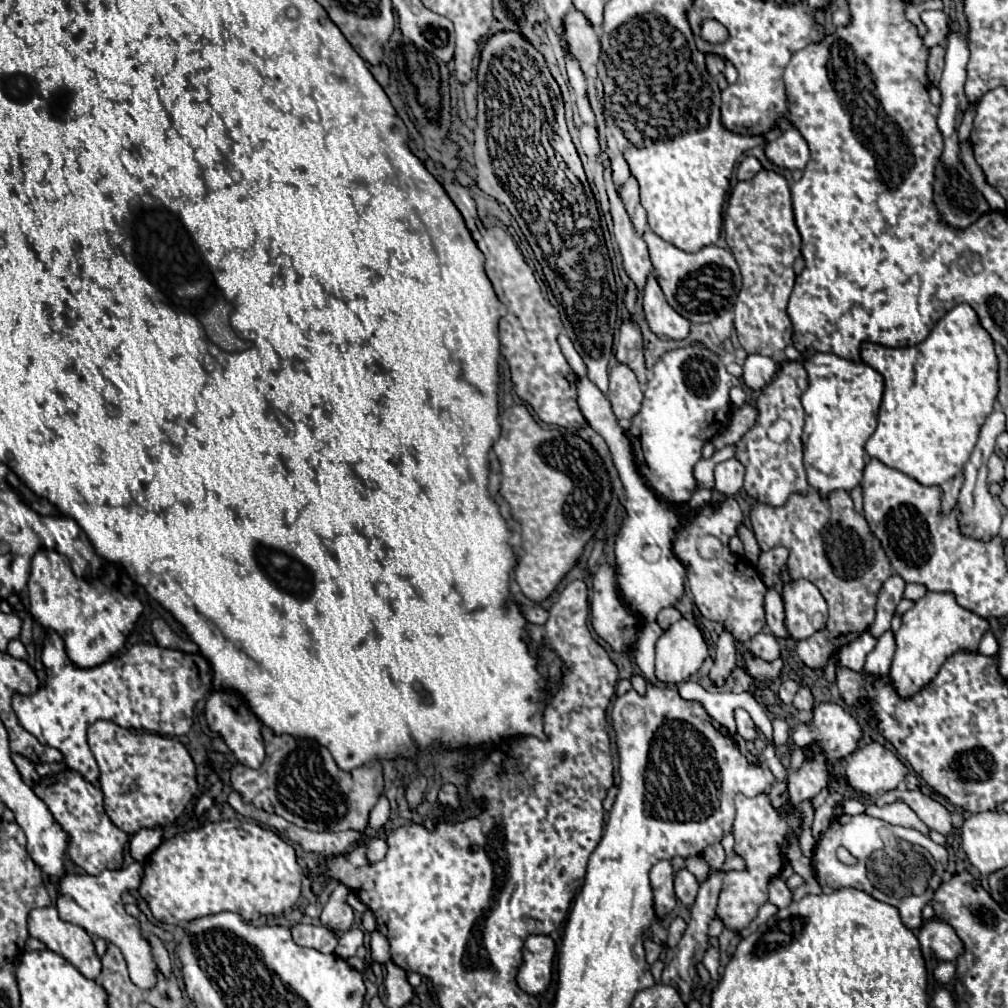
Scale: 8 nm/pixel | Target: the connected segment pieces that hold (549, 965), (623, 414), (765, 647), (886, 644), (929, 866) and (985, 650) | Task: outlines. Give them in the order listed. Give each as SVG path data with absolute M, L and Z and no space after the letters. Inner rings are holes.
M531 935L525 941L523 965L517 975L519 987L529 995L541 995L547 991L553 979L555 943L547 935Z
M617 363L609 371L607 399L611 401L617 419L631 419L641 409L643 391L635 373L627 365Z
M757 633L751 639L751 651L765 661L773 661L779 657L779 643L771 633Z
M885 631L877 639L875 649L869 653L865 671L873 673L873 675L889 675L893 653L895 653L895 637L893 637L893 631Z
M841 815L837 819L833 819L831 827L825 831L825 835L819 839L817 843L817 849L813 853L813 867L815 867L815 873L817 873L817 879L819 881L825 881L831 889L841 889L841 887L855 887L855 889L861 889L865 893L869 893L871 897L875 897L877 901L883 901L883 903L889 903L893 907L899 909L901 913L901 919L905 923L905 927L909 929L919 929L921 923L923 923L923 917L921 917L921 909L933 901L933 893L935 893L935 887L933 887L933 881L935 883L941 883L943 879L943 873L947 869L947 849L943 845L937 845L933 843L929 837L925 837L923 833L915 831L915 829L905 829L905 827L893 827L881 819L875 819L875 817L867 817L867 815ZM837 847L845 847L851 855L855 855L859 861L857 865L853 867L847 867L843 865L837 857L835 857L835 851Z
M987 631L983 637L981 637L981 643L979 643L979 651L983 655L995 655L995 651L999 649L999 643L997 643L997 637L993 635L993 631Z

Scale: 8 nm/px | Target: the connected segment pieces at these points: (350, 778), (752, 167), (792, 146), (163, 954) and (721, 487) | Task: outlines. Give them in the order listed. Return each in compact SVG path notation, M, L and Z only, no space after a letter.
M261 729L265 743L265 761L259 769L231 765L231 787L241 791L245 803L253 803L269 813L281 815L285 821L309 831L365 831L369 811L383 793L381 763L373 761L355 771L341 771L329 751L315 741L299 741L289 735L275 737L271 729Z
M745 157L737 169L737 177L739 181L745 181L745 179L751 179L757 171L761 169L761 163L755 159L755 157Z
M791 129L767 145L767 157L777 167L785 167L791 171L803 169L809 161L809 147L805 139L795 129Z
M150 934L148 940L151 943L153 957L155 957L158 969L166 978L169 978L171 976L171 959L168 951L156 935Z
M733 457L715 465L715 489L727 497L735 495L743 487L745 467Z

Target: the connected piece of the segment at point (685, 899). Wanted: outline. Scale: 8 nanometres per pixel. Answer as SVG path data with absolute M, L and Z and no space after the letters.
M681 869L675 875L675 895L685 907L691 907L697 897L697 879L687 869Z

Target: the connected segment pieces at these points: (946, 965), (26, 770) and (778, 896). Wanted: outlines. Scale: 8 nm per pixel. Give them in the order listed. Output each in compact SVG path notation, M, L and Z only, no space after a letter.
M949 961L939 963L939 967L935 969L935 979L943 985L951 983L955 979L955 963L949 963Z
M13 755L11 757L13 759L13 763L15 763L15 767L19 769L19 775L21 775L21 779L29 785L29 787L33 787L37 781L39 781L39 775L37 775L37 771L35 771L35 767L33 767L33 763L29 761L29 759L25 759L23 755Z
M771 879L769 881L769 901L773 905L777 905L779 909L783 909L791 903L791 891L787 889L785 881L781 881L781 879Z

